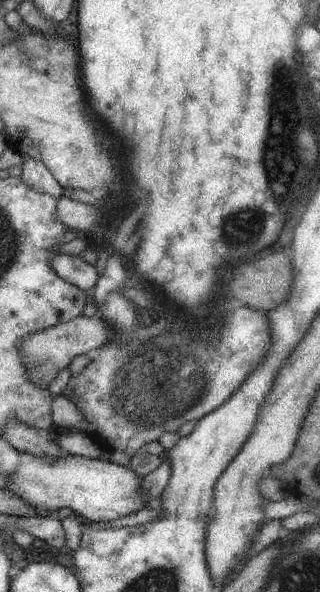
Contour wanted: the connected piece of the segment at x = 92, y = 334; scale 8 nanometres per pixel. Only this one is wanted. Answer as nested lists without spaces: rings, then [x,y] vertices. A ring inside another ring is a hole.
[[[75,316],[66,322],[59,322],[54,326],[33,332],[30,336],[23,336],[18,341],[18,355],[22,363],[29,369],[28,379],[39,389],[47,389],[47,385],[55,379],[61,369],[67,367],[73,357],[87,353],[90,349],[101,346],[112,337],[112,326],[101,317]]]

